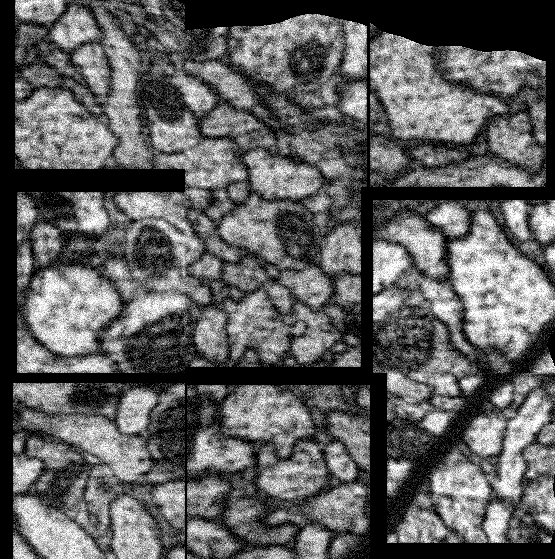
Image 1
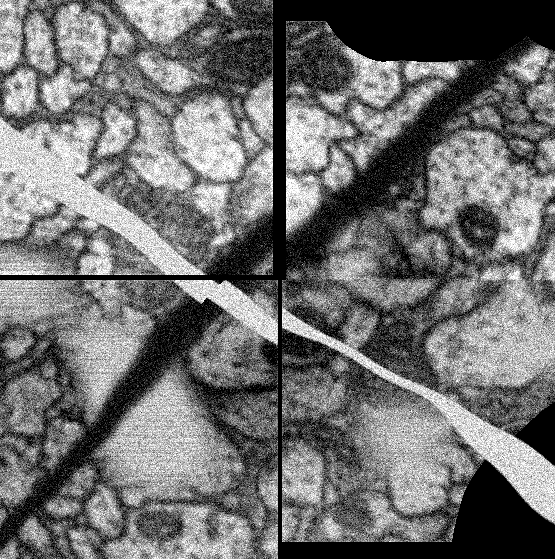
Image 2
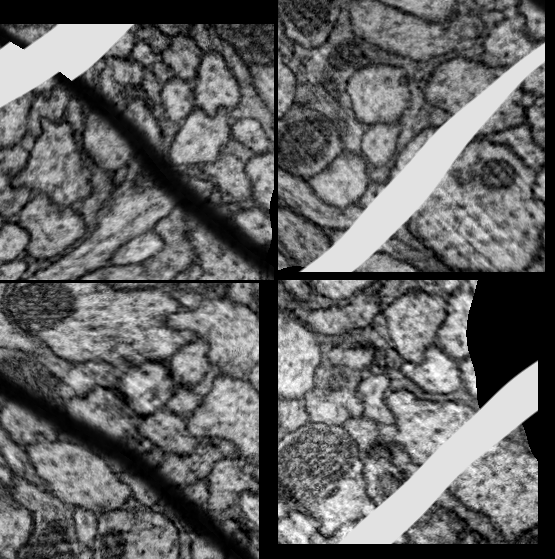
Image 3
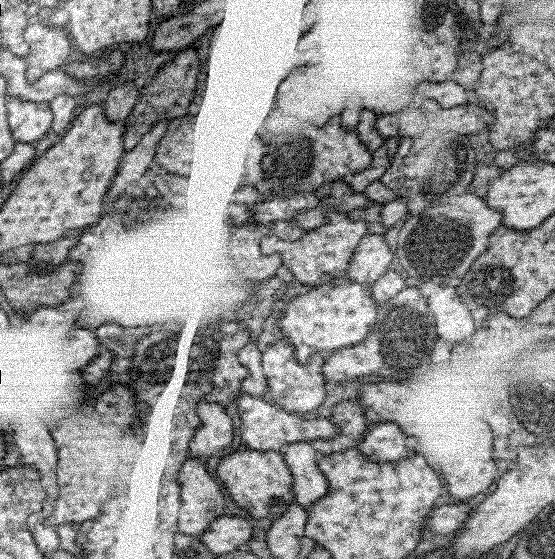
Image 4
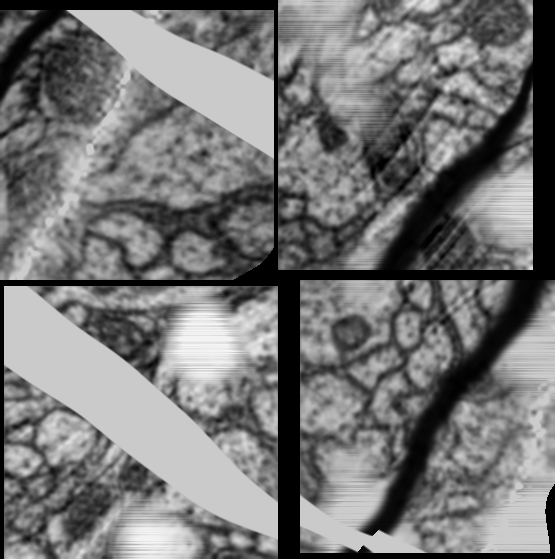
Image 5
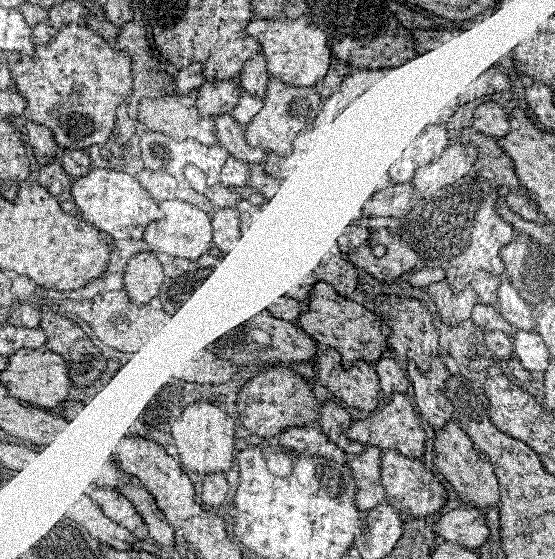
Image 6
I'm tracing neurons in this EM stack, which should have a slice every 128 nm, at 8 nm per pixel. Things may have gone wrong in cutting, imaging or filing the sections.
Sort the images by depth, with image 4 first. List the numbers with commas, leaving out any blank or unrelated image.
4, 1, 6, 2, 3, 5

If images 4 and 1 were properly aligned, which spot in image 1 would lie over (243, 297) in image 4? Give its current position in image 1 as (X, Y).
(331, 395)

